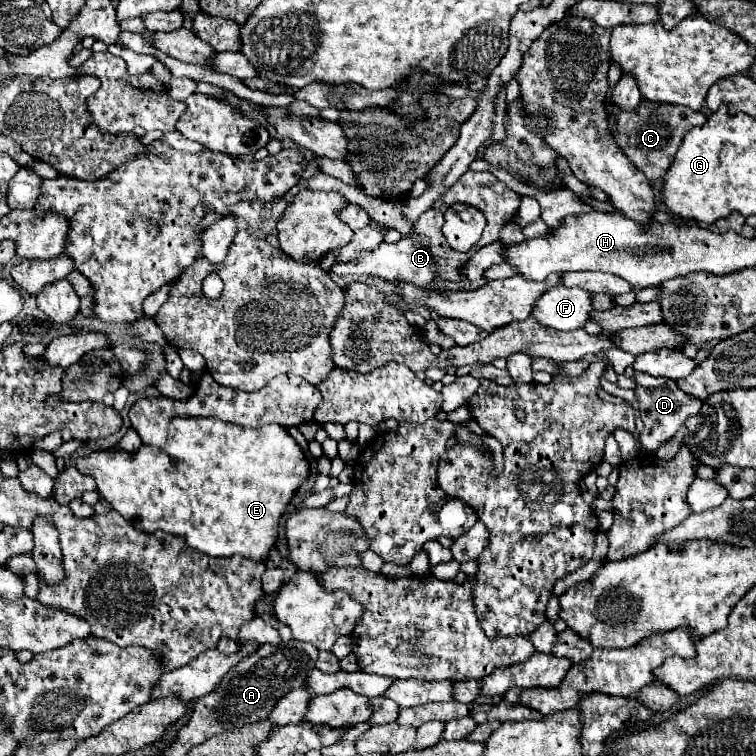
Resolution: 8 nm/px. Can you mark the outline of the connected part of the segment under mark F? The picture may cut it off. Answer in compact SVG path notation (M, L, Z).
M555 286L535 304L533 316L543 326L571 332L583 328L593 310L593 294L583 288Z

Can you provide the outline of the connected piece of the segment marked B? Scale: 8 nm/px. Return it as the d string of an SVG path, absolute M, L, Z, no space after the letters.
M433 206L431 210L427 210L415 224L413 224L413 232L403 236L399 242L395 244L381 244L377 250L361 254L357 260L351 262L337 262L331 272L343 276L343 274L365 274L365 276L379 276L383 280L405 280L417 286L427 288L433 278L443 278L443 280L459 280L463 278L457 276L457 250L447 246L447 240L441 232L443 226L443 206Z

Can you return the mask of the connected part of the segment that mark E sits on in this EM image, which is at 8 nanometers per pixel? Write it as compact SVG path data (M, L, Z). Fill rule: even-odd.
M173 418L169 424L169 438L167 444L163 448L155 448L155 446L141 446L137 452L91 452L89 456L77 458L77 470L83 474L91 474L97 480L97 492L127 520L133 522L135 528L151 534L155 530L163 530L167 534L173 536L183 536L187 540L187 546L209 554L209 556L235 556L241 554L249 560L255 562L265 562L269 558L269 552L275 548L277 540L279 540L279 520L283 516L283 512L287 510L289 502L293 500L297 488L307 482L311 466L309 460L305 456L305 452L301 450L301 446L287 434L287 430L279 424L267 424L261 428L245 428L239 424L231 424L231 422L223 422L219 418Z

